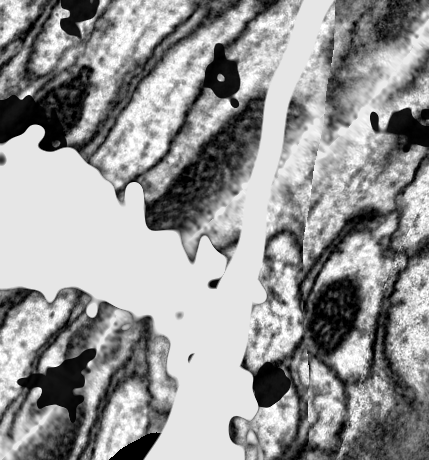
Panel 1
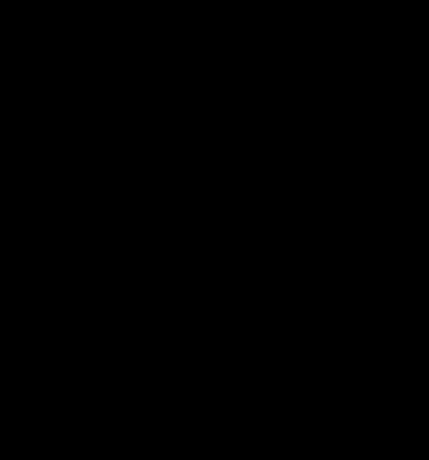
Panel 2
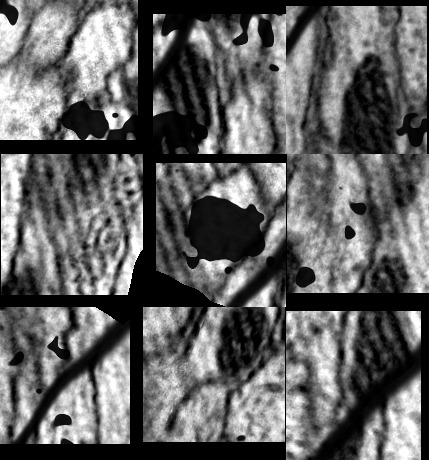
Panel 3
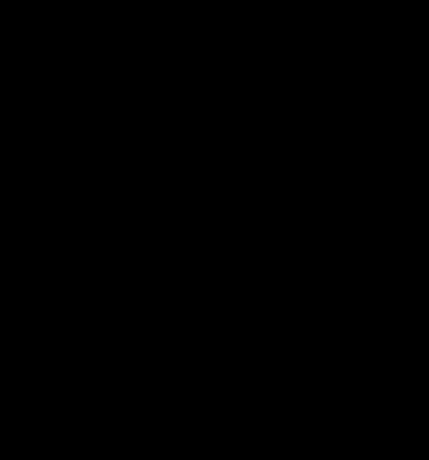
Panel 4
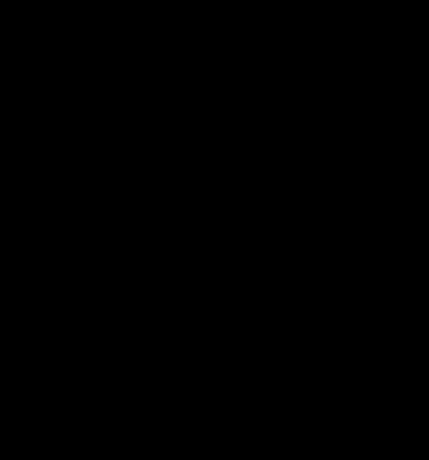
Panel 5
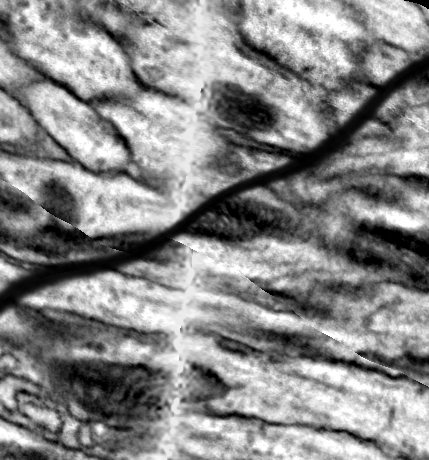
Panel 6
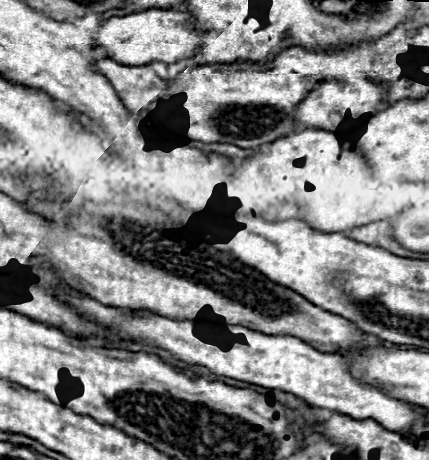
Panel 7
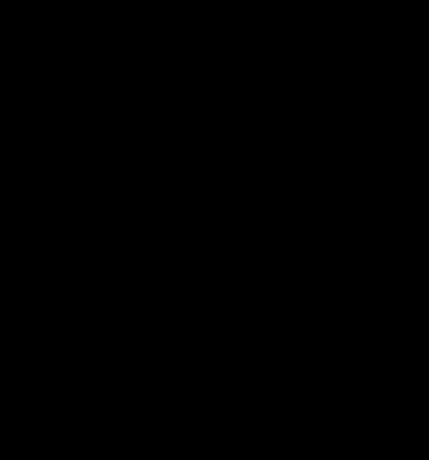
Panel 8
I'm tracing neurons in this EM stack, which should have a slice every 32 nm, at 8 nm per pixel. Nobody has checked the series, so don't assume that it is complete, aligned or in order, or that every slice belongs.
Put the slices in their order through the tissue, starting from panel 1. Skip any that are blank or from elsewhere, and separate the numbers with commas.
1, 3, 6, 7

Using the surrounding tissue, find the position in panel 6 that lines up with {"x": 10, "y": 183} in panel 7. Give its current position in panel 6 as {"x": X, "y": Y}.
{"x": 383, "y": 270}

